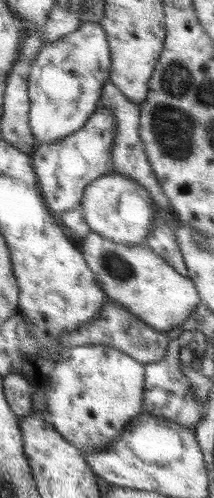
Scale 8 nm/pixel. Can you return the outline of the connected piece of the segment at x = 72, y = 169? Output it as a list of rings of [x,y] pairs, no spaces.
[[[98,108],[88,122],[70,136],[51,143],[37,145],[30,154],[41,195],[52,214],[76,209],[82,200],[85,188],[92,180],[114,174],[112,144],[116,138],[116,119],[110,109]]]

